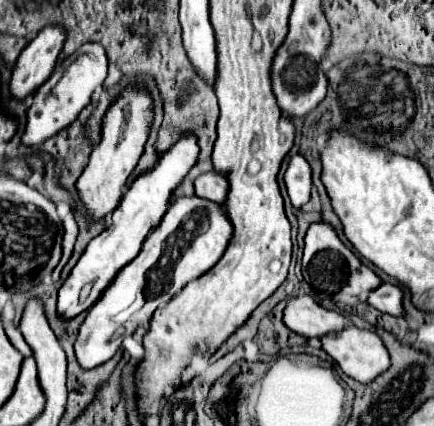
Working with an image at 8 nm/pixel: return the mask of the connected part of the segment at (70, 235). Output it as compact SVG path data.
M73 208L70 209L70 212L64 218L62 224L63 229L65 231L62 241L62 257L58 265L52 272L52 279L54 282L57 282L60 279L61 271L66 265L66 263L69 261L69 258L71 257L75 240L77 238L77 234L79 233L77 222L74 218Z

